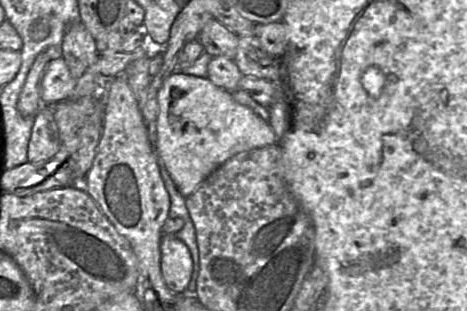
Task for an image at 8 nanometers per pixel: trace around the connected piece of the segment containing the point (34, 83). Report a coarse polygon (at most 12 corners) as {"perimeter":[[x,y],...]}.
{"perimeter":[[61,47],[37,55],[18,98],[24,116],[43,105],[41,84],[50,60]]}

